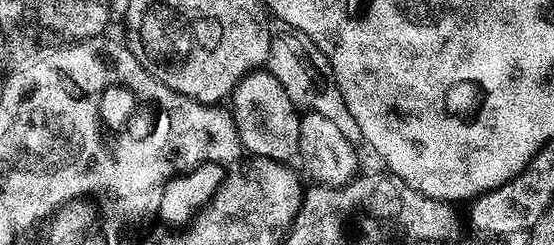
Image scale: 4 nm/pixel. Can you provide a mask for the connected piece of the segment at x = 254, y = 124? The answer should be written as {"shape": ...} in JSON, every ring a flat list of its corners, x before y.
{"shape":[[256,71,241,78,235,90,231,92,229,112,244,150,252,158,284,163,291,163,291,160,294,162,298,158,301,113,293,99,285,95,285,87,281,87,281,83,277,83,271,73]]}

